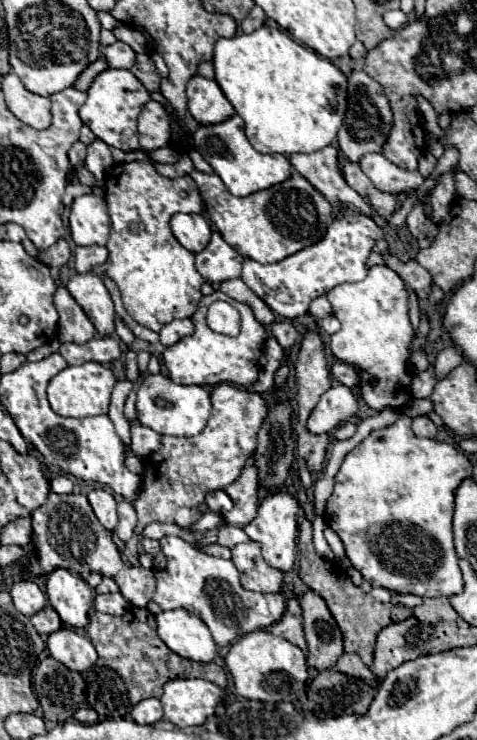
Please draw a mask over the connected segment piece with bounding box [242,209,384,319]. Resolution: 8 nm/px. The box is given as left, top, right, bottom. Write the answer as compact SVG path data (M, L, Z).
M358 211L340 213L328 227L326 235L298 253L270 265L262 265L254 259L244 259L242 281L276 313L282 317L294 319L308 313L308 305L312 299L328 293L332 287L340 283L362 281L368 273L366 259L372 253L372 247L378 239L384 237L384 229L378 227L370 217Z

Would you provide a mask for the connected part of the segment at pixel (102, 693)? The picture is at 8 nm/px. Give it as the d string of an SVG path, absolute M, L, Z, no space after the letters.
M92 609L88 613L90 625L88 635L98 651L98 661L92 665L86 679L88 705L100 715L100 719L120 719L130 713L130 709L148 697L162 697L162 685L174 679L200 677L226 689L226 673L220 665L196 663L172 653L166 643L156 635L156 621L148 609L128 609L122 617L98 613Z

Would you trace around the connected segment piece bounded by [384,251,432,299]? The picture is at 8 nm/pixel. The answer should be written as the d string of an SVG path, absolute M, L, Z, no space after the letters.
M386 251L384 257L386 257L388 265L416 291L418 298L428 299L432 277L430 277L430 273L426 273L426 269L422 269L422 265L418 265L416 259L410 259L408 263L400 263L390 251Z

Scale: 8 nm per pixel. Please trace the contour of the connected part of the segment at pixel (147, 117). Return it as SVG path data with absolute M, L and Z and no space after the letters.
M150 101L142 107L142 113L138 117L138 135L142 153L150 153L168 145L172 135L172 121L160 103Z

